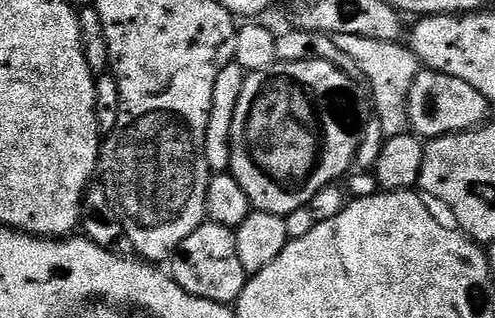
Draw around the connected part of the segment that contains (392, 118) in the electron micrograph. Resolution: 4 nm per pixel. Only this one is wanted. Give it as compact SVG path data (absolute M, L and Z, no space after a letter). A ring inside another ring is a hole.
M337 33L331 36L333 45L341 49L348 57L357 61L357 69L361 69L363 83L371 90L371 99L375 102L374 118L378 119L386 138L397 137L409 131L411 118L407 112L409 93L413 89L413 81L419 75L421 64L419 58L412 53L410 46L399 41L373 41L373 37L352 37L350 33Z

